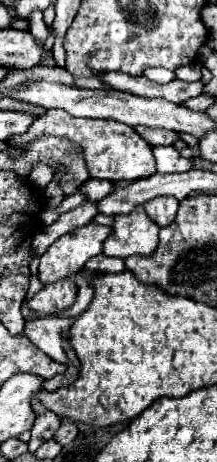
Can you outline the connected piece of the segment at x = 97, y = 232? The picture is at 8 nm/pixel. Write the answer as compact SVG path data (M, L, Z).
M88 222L74 232L60 236L50 244L46 254L40 258L38 278L44 284L66 278L68 274L78 272L88 258L98 256L102 252L102 242L110 234L108 226L100 226L96 222Z

